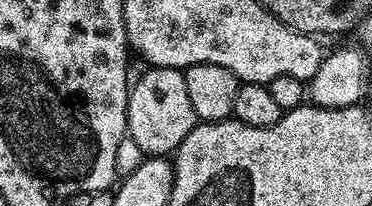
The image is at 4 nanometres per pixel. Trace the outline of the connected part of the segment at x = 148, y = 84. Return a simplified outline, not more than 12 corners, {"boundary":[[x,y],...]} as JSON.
{"boundary":[[180,68],[144,69],[128,139],[168,157],[199,121]]}

